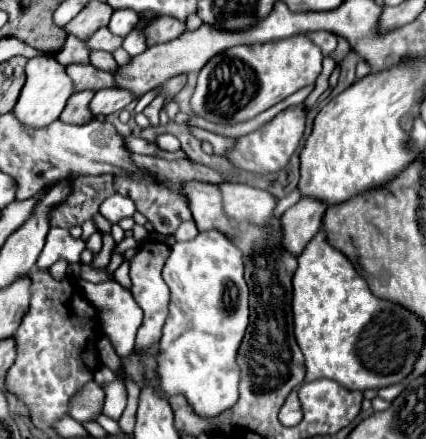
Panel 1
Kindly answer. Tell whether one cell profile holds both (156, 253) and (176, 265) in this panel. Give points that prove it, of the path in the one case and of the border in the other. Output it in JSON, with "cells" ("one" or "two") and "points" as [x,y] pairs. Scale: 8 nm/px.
{"cells":"two","points":[[158,343],[162,336],[165,320],[169,315],[170,288],[163,280],[162,269],[169,257],[171,247]]}

